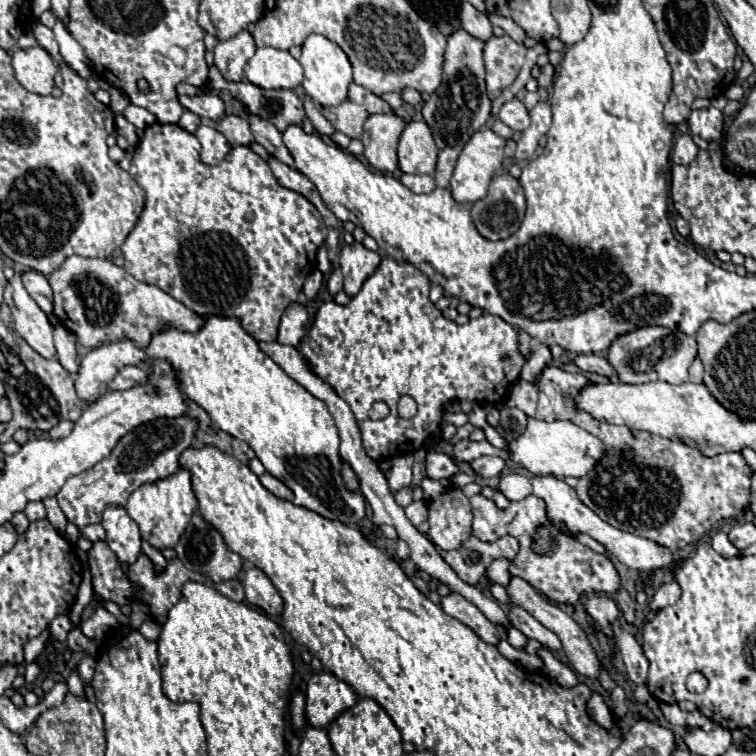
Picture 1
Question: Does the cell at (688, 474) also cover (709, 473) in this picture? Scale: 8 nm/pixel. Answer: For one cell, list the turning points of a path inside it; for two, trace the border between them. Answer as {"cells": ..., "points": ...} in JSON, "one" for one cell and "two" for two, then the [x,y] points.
{"cells":"one","points":[[700,481]]}

